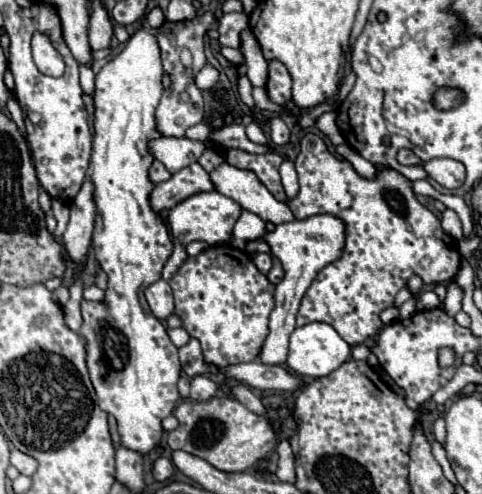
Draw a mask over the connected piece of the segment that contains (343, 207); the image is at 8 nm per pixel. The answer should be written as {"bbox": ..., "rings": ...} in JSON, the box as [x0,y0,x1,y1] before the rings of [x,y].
{"bbox":[287,133,461,346],"rings":[[[307,133],[300,141],[300,152],[295,160],[299,174],[299,194],[287,200],[295,218],[309,218],[313,214],[335,214],[347,224],[347,242],[343,256],[333,264],[325,266],[309,290],[301,300],[301,308],[297,314],[297,326],[305,326],[309,322],[327,322],[331,324],[345,342],[351,346],[373,340],[381,330],[381,310],[393,306],[395,294],[407,284],[413,274],[419,274],[425,284],[447,284],[453,280],[461,266],[461,254],[457,240],[443,232],[439,218],[427,210],[413,192],[413,182],[407,180],[393,168],[377,170],[375,178],[363,178],[355,172],[351,162],[335,158],[323,138]]]}

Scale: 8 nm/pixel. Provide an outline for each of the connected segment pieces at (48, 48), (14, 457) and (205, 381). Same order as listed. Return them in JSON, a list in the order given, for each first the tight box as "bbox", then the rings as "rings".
[{"bbox":[31,32,65,76],"rings":[[[35,32],[31,38],[31,50],[33,50],[33,60],[37,68],[47,74],[47,76],[61,76],[65,70],[65,62],[61,54],[53,48],[51,40],[43,32]]]},{"bbox":[11,448,37,476],"rings":[[[17,448],[11,450],[11,464],[25,476],[31,476],[37,470],[37,460],[33,456],[29,456],[29,454],[23,454]]]},{"bbox":[191,376,219,400],"rings":[[[195,376],[191,380],[191,400],[209,400],[219,392],[217,384],[207,376]]]}]

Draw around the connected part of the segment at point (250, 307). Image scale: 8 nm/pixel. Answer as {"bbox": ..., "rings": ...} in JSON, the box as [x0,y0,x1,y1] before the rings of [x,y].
{"bbox":[169,244,275,368],"rings":[[[233,244],[225,246],[209,246],[201,254],[187,258],[177,274],[169,280],[173,298],[175,298],[175,314],[181,318],[183,328],[189,336],[195,336],[201,342],[205,360],[219,368],[239,362],[251,362],[259,356],[261,346],[269,334],[269,314],[275,306],[275,284],[267,280],[265,274],[257,270],[251,260],[251,254],[235,248]]]}

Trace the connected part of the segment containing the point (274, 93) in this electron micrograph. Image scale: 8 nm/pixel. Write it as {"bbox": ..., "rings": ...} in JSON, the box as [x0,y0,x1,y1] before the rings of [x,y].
{"bbox":[267,60,291,104],"rings":[[[277,60],[269,62],[267,94],[275,104],[285,104],[291,100],[291,76],[289,76],[285,64],[281,64]]]}

